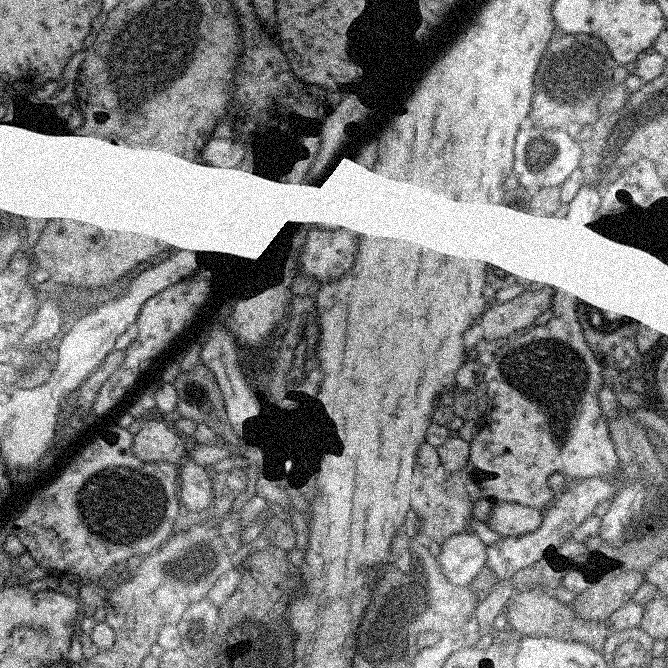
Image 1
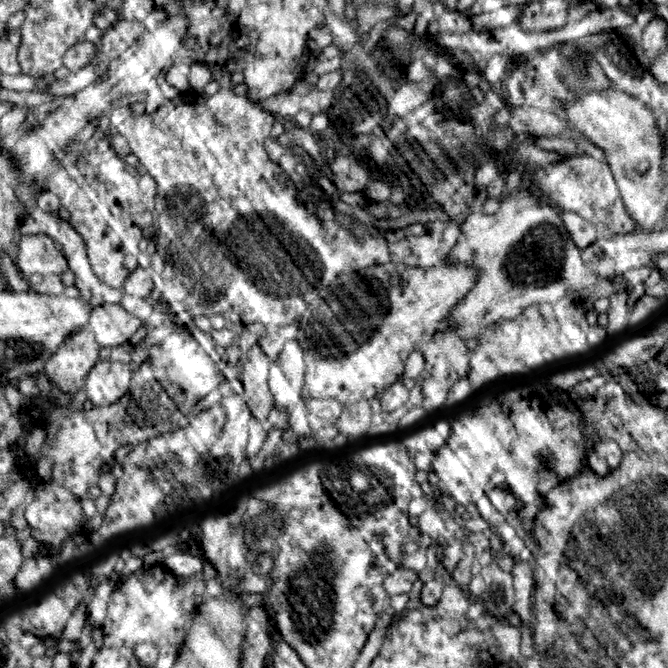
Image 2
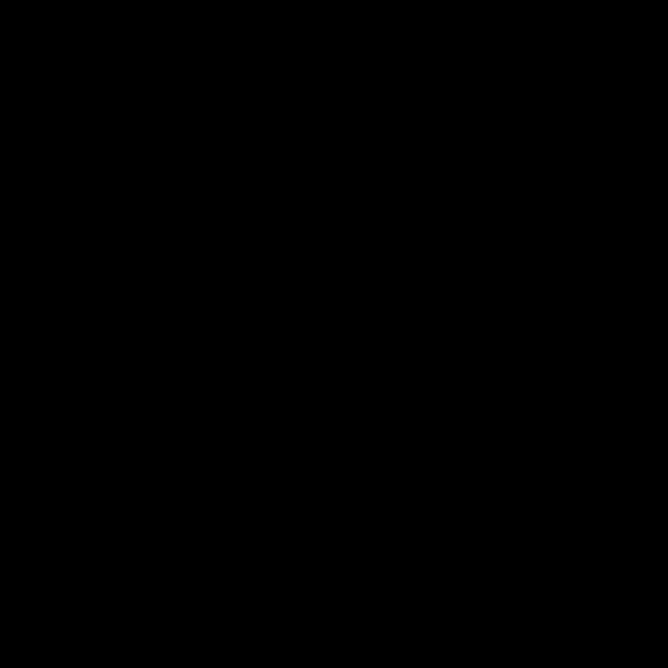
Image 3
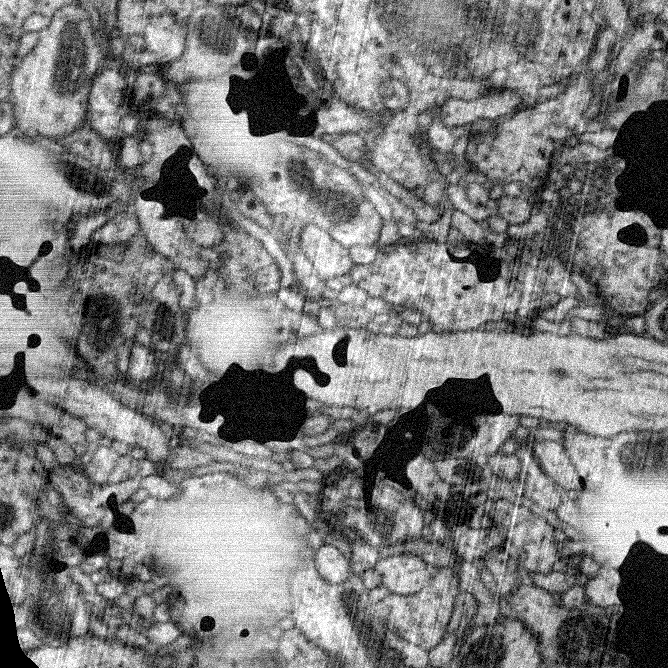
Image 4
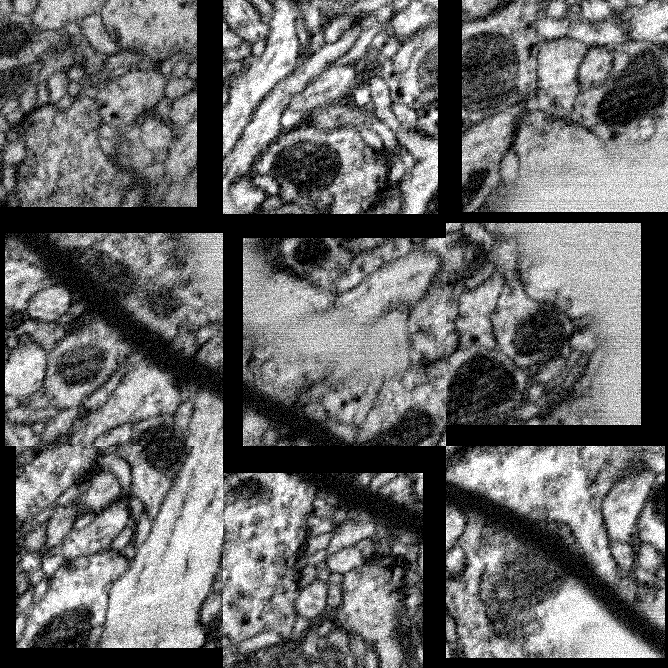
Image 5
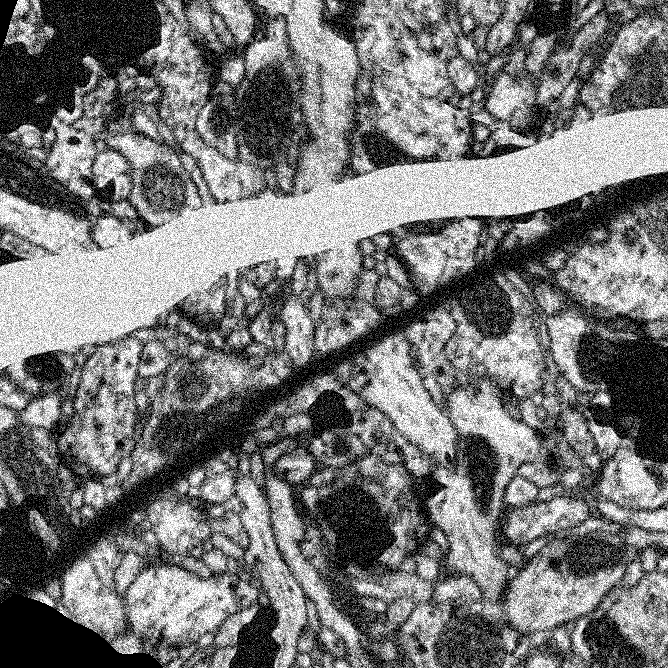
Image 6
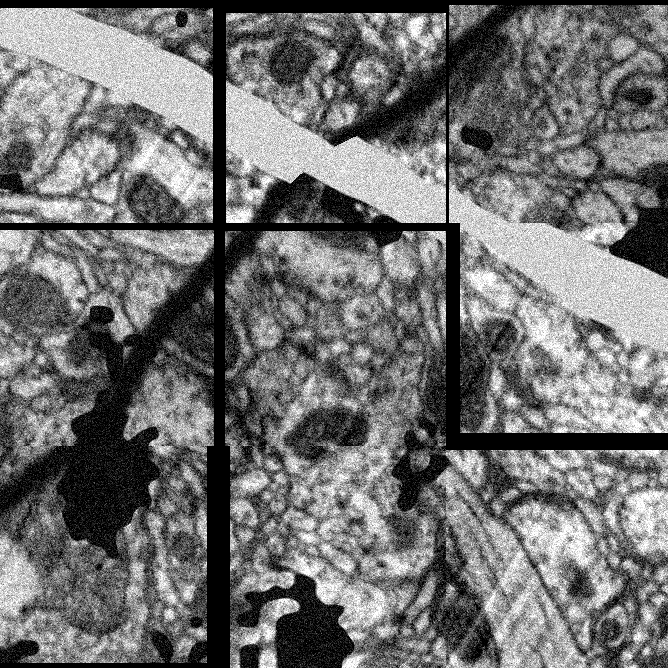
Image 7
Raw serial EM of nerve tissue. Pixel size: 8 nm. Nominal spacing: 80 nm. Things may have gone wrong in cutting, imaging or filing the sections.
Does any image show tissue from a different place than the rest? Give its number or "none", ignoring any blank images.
1

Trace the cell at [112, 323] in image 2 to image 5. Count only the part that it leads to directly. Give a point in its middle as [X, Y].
[47, 305]

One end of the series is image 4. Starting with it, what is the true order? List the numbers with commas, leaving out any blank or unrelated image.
4, 5, 6, 7, 2

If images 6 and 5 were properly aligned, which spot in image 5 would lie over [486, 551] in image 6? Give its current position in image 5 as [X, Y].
[471, 167]

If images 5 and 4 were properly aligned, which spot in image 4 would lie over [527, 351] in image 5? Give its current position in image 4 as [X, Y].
[232, 41]

